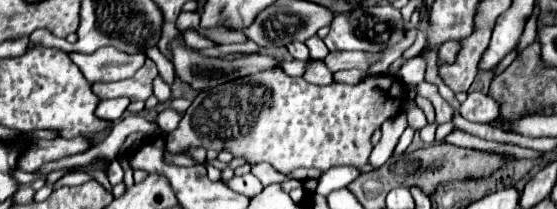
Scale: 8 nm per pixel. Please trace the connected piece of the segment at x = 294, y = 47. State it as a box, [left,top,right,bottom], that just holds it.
[286,42,308,60]

